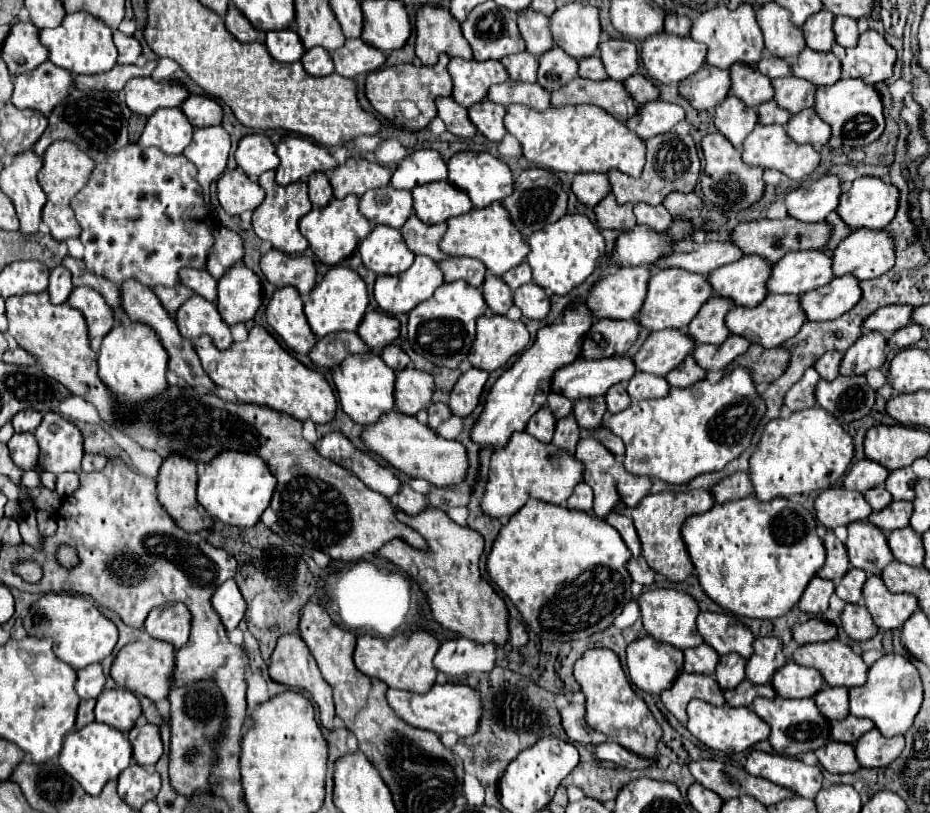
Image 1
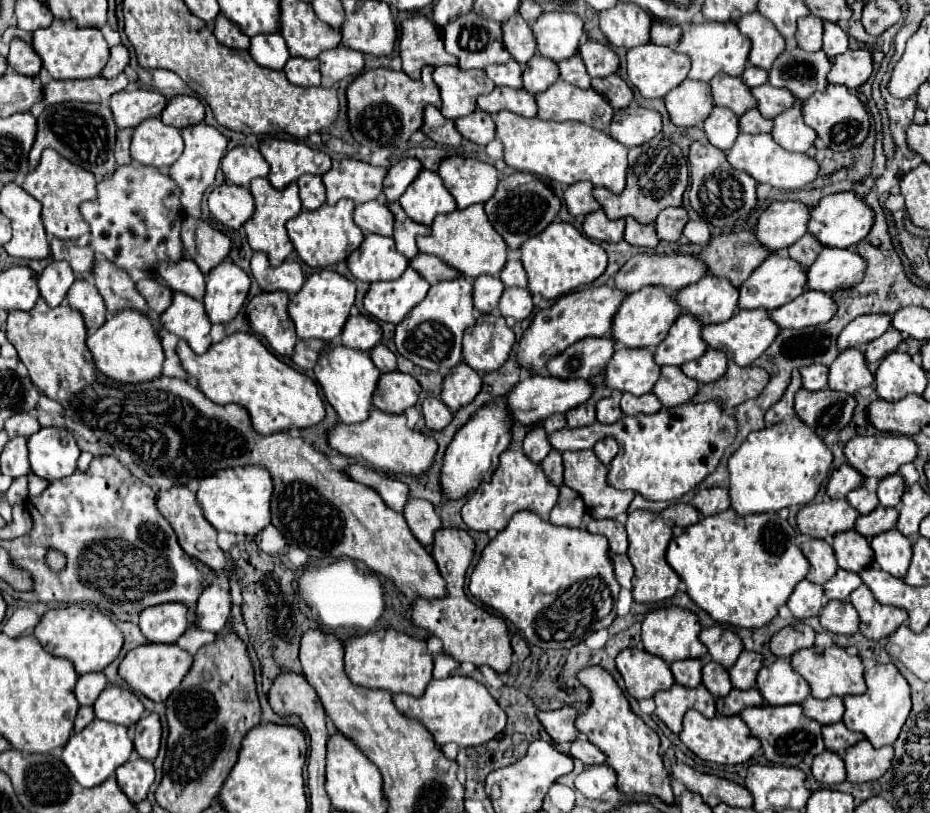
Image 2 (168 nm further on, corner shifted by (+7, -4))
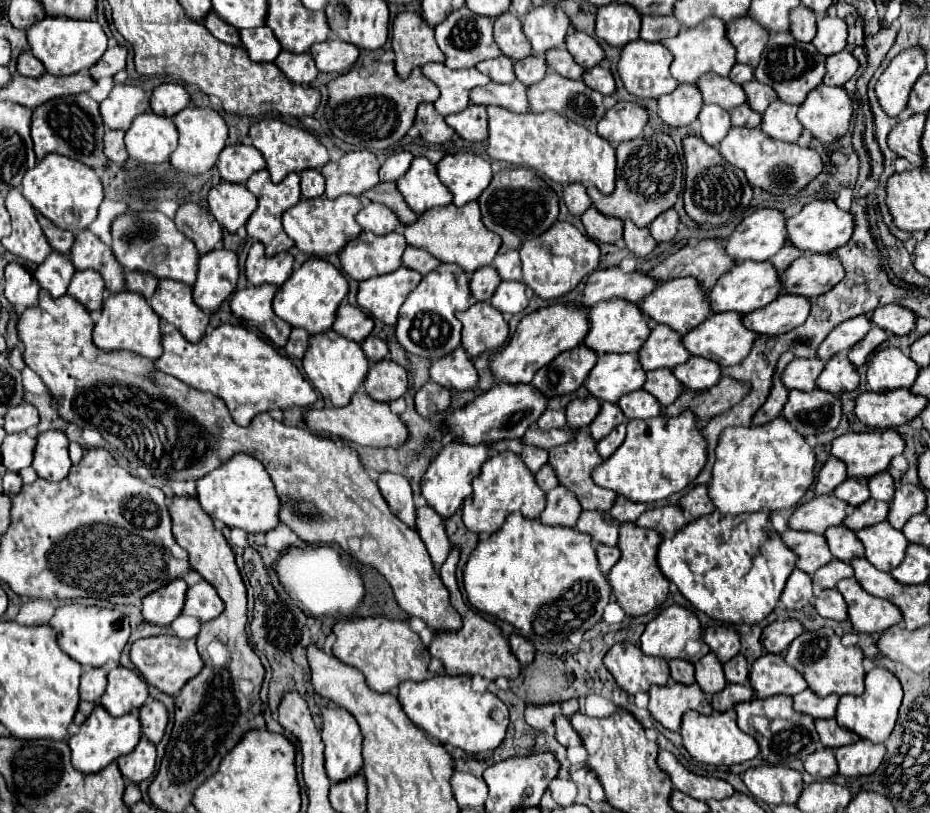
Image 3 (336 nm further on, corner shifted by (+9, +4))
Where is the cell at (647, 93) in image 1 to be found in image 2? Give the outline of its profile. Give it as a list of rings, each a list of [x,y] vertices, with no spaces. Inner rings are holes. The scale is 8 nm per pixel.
[[[608,75],[608,77],[600,77],[600,79],[592,79],[592,89],[602,93],[602,97],[606,97],[606,101],[610,101],[610,105],[614,109],[622,109],[628,107],[634,93],[628,87],[628,83],[620,77],[620,75]]]

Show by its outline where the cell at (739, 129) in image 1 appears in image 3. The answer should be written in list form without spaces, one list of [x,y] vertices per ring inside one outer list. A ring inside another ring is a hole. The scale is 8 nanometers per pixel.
[[[704,105],[698,115],[698,121],[702,125],[700,127],[702,139],[714,147],[718,147],[718,143],[726,137],[726,133],[732,127],[730,113],[726,109],[722,109],[720,105]]]

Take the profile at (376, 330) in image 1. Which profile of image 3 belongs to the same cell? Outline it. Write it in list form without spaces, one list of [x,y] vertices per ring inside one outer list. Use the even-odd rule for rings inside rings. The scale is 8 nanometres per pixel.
[[[340,305],[338,313],[336,313],[336,321],[332,325],[332,329],[336,333],[340,333],[342,337],[362,343],[374,329],[374,321],[368,313],[364,313],[360,307],[354,305]]]

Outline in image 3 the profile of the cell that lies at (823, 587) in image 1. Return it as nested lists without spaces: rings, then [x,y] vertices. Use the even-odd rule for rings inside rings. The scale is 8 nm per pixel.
[[[794,569],[780,601],[786,605],[786,609],[804,609],[814,599],[812,593],[812,579],[808,573],[802,573],[800,569]]]

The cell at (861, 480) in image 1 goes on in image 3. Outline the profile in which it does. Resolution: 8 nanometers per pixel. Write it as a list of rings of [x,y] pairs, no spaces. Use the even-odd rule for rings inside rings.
[[[830,457],[824,467],[818,473],[818,481],[816,481],[816,495],[826,495],[832,493],[844,479],[848,477],[846,473],[846,465],[840,463],[836,457]]]

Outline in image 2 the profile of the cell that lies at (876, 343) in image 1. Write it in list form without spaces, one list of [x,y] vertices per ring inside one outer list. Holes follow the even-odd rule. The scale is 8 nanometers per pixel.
[[[858,349],[842,351],[836,357],[836,361],[830,365],[828,389],[854,395],[860,387],[866,387],[872,383],[874,383],[874,377],[866,367],[862,351],[858,351]]]

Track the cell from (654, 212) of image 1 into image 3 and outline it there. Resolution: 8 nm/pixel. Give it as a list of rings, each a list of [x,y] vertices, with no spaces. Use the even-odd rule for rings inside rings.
[[[624,221],[624,241],[626,241],[626,247],[636,257],[644,257],[656,247],[654,237],[650,235],[650,229],[648,227],[636,227],[632,221]]]

